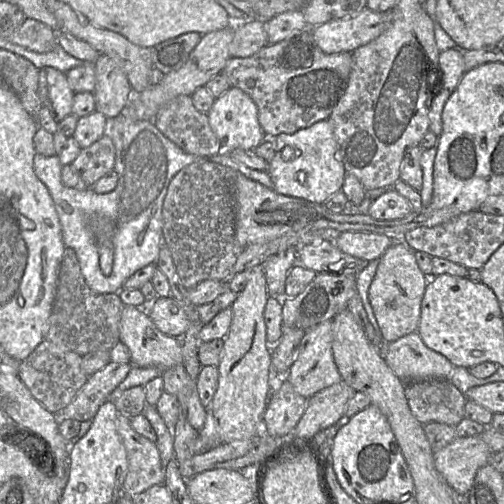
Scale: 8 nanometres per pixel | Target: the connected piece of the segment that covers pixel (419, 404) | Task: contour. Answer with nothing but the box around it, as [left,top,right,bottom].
[404,379,467,427]

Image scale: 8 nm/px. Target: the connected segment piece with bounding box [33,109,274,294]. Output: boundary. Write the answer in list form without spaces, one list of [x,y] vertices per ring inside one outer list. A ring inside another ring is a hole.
[[[125,109],[119,115],[108,119],[108,131],[105,134],[109,135],[115,146],[114,171],[118,174],[117,186],[111,192],[98,194],[91,188],[77,190],[65,186],[61,180],[63,165],[57,155],[47,157],[36,153],[33,161],[36,176],[47,187],[54,202],[64,245],[76,252],[82,275],[88,287],[97,294],[119,293],[125,281],[137,270],[156,264],[162,245],[164,198],[170,181],[182,168],[196,161],[212,161],[270,189],[274,188],[267,171],[252,169],[241,162],[235,162],[228,152],[222,151],[211,157],[186,153],[164,136],[153,120],[132,119]],[[98,217],[107,218],[114,228],[114,261],[109,275],[102,273],[96,239],[89,226],[89,219]]]

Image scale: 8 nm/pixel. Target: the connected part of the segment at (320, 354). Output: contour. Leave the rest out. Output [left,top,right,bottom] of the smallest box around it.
[275,320,342,399]

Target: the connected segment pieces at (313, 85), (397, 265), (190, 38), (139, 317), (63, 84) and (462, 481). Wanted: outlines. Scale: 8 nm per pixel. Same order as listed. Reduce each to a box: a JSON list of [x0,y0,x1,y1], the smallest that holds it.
[[221,27,351,136],[369,239,427,343],[151,32,201,74],[119,305,183,371],[38,67,75,123],[433,436,493,495]]

